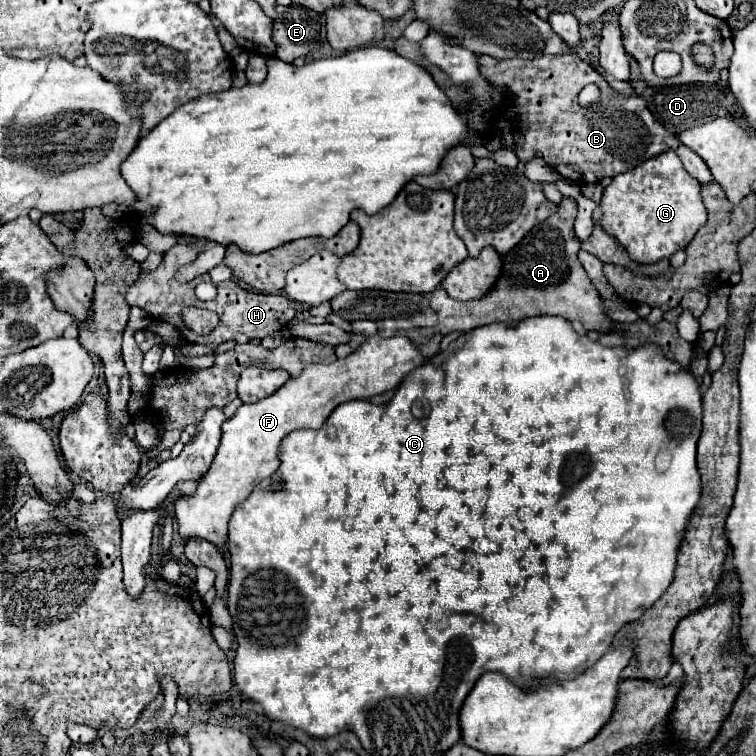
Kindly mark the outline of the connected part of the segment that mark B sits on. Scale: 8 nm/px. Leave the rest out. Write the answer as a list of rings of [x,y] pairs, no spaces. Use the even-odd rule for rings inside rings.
[[[575,52],[552,57],[545,54],[535,60],[497,60],[481,56],[479,64],[489,82],[495,82],[495,86],[505,90],[505,106],[501,104],[493,114],[491,126],[483,136],[483,144],[489,150],[509,148],[523,162],[541,154],[551,168],[569,180],[575,180],[577,176],[581,182],[599,182],[603,176],[613,178],[671,148],[683,160],[685,170],[697,178],[701,186],[713,182],[707,164],[693,150],[679,144],[675,134],[653,118],[643,98],[635,94],[615,94],[605,78]],[[591,82],[601,88],[601,98],[589,108],[581,108],[577,104],[577,94]]]

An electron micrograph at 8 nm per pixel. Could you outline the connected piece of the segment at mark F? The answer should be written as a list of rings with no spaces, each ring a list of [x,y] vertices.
[[[369,336],[349,356],[331,364],[307,364],[297,378],[279,388],[263,402],[243,404],[237,414],[223,424],[223,436],[209,472],[201,478],[193,496],[175,502],[175,516],[183,540],[193,536],[221,548],[227,540],[227,522],[233,510],[249,498],[253,488],[279,468],[281,440],[299,428],[321,428],[335,406],[349,400],[367,400],[375,394],[395,390],[403,378],[423,364],[423,354],[407,336]]]

